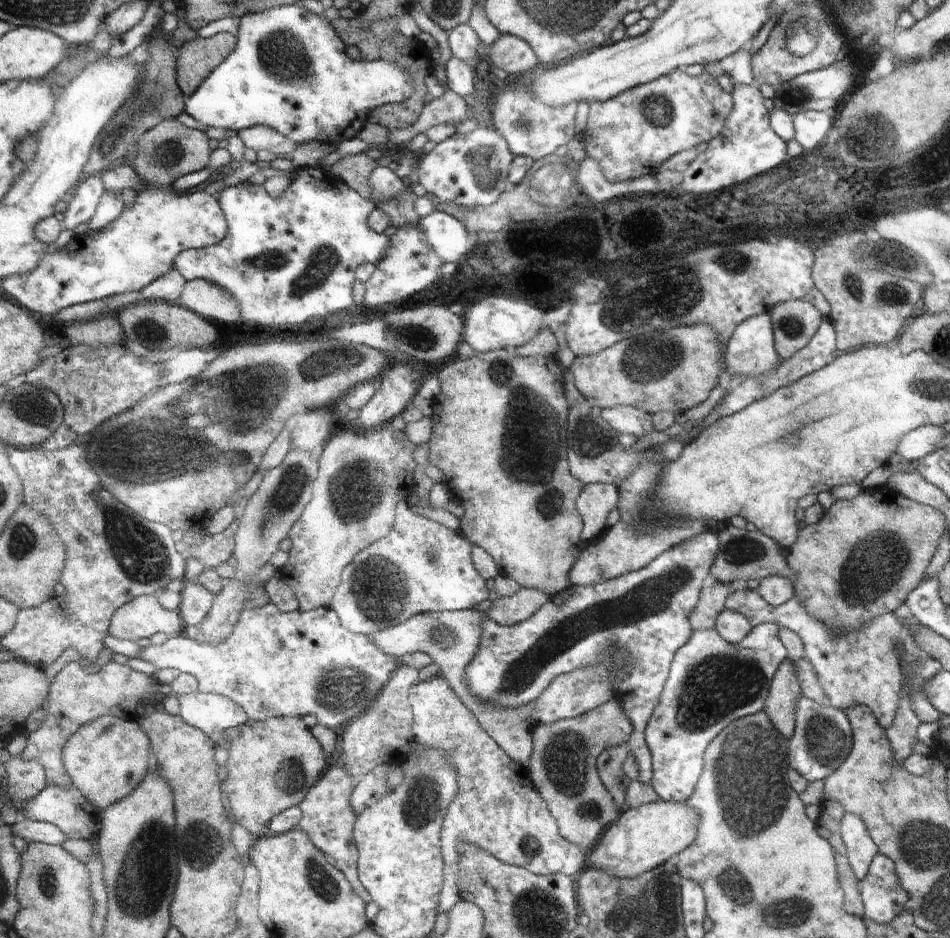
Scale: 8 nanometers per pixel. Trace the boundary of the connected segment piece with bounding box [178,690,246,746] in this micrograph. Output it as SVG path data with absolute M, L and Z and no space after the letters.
M202 690L178 696L180 714L192 726L200 726L216 744L228 746L226 730L244 724L246 714L232 698L218 693L204 693Z

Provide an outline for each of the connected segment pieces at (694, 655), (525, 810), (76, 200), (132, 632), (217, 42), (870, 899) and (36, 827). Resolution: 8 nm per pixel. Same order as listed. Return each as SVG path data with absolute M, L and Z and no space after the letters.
M760 623L751 629L738 644L726 642L715 628L695 630L690 640L674 656L670 676L663 687L654 716L644 731L647 746L654 760L654 776L650 785L663 801L685 802L695 793L703 774L703 756L708 745L730 722L764 710L764 702L771 693L772 681L786 659L786 646L780 640L778 624Z
M439 675L426 681L418 681L410 690L410 702L414 712L414 741L442 752L442 756L446 756L458 772L459 778L459 794L451 803L442 828L443 874L446 880L440 893L439 913L452 910L454 904L461 900L458 874L466 853L460 850L459 845L464 842L474 844L480 850L488 850L498 860L522 866L534 874L546 876L562 873L569 877L576 874L584 864L584 856L578 850L578 844L572 844L560 836L556 820L552 818L547 804L533 786L528 768L520 766L520 762L512 759L480 726L476 716L455 694L445 678Z
M102 175L85 177L69 198L68 210L64 213L66 230L72 232L84 222L89 224L107 191Z
M159 595L141 596L125 604L114 616L110 626L110 632L116 638L127 641L148 640L156 632L164 632L169 637L173 635L182 635L186 624L181 616L180 611L172 611L161 604Z
M230 33L184 42L179 53L179 80L183 92L191 97L228 60L238 44L239 37Z
M882 853L876 854L868 874L861 879L864 917L874 922L890 922L902 909L908 907L906 890L900 886L894 862Z
M26 819L12 825L16 836L22 838L29 845L32 843L46 843L62 846L69 838L56 824L43 820Z

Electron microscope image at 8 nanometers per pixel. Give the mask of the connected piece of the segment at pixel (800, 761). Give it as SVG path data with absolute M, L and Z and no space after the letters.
M804 695L796 702L795 733L789 739L788 762L810 784L823 781L848 758L853 743L853 732L847 714L832 705L822 706Z

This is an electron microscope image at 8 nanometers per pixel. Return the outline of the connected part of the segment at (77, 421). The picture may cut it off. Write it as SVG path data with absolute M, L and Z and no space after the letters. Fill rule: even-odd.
M74 343L68 350L48 357L40 368L32 370L28 374L28 381L38 380L42 387L56 392L63 399L65 412L68 414L65 413L66 420L58 432L55 432L54 438L57 439L59 448L64 449L78 443L82 436L88 436L94 428L98 428L112 416L118 416L136 406L152 390L160 388L162 372L164 370L160 364L136 358L124 346L90 348L90 346L76 346ZM80 396L92 396L92 406L88 404L90 400L84 400Z

